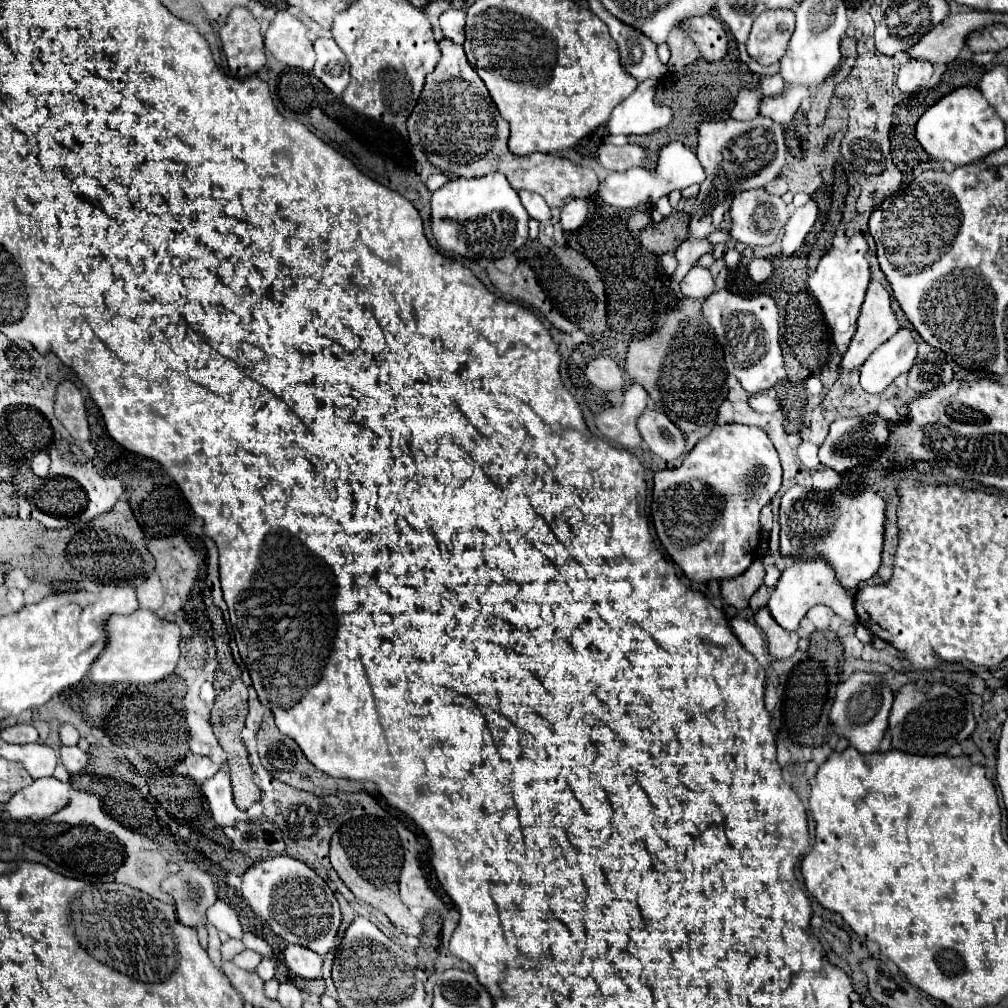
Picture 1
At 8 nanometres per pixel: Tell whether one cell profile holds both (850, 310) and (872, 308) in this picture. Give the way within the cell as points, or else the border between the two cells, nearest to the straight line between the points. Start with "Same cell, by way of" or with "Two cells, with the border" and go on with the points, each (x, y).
Two cells, with the border (841, 357), (848, 350), (850, 342), (852, 342), (852, 338), (855, 336), (861, 305), (864, 303), (866, 290), (871, 280)

